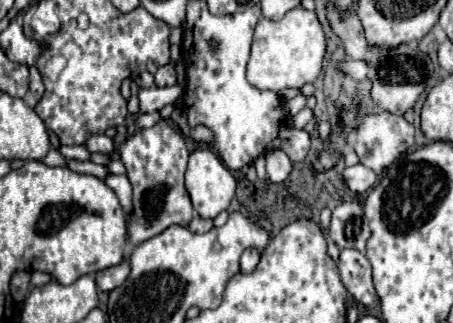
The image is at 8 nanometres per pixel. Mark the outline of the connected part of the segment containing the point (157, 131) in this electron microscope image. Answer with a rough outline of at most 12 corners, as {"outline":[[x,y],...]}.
{"outline":[[162,119],[120,145],[134,187],[128,241],[140,245],[194,209],[188,147]]}

